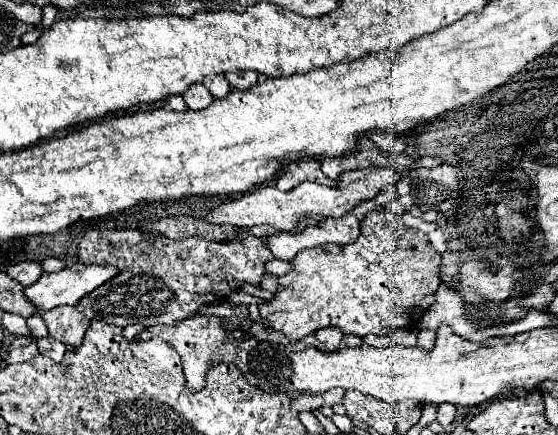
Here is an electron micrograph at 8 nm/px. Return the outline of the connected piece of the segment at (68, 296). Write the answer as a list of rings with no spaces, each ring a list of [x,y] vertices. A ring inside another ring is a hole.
[[[75,263],[57,273],[43,273],[39,281],[23,289],[23,295],[37,307],[39,313],[43,313],[59,305],[77,303],[117,273],[119,271],[115,271],[115,267]]]

